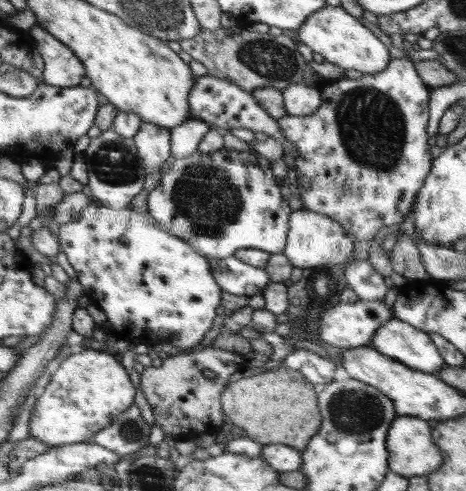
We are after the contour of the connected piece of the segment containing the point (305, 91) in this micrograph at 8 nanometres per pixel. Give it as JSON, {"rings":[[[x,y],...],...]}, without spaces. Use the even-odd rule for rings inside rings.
{"rings":[[[304,83],[289,85],[282,91],[285,112],[289,115],[306,116],[320,110],[323,105],[323,93]]]}

